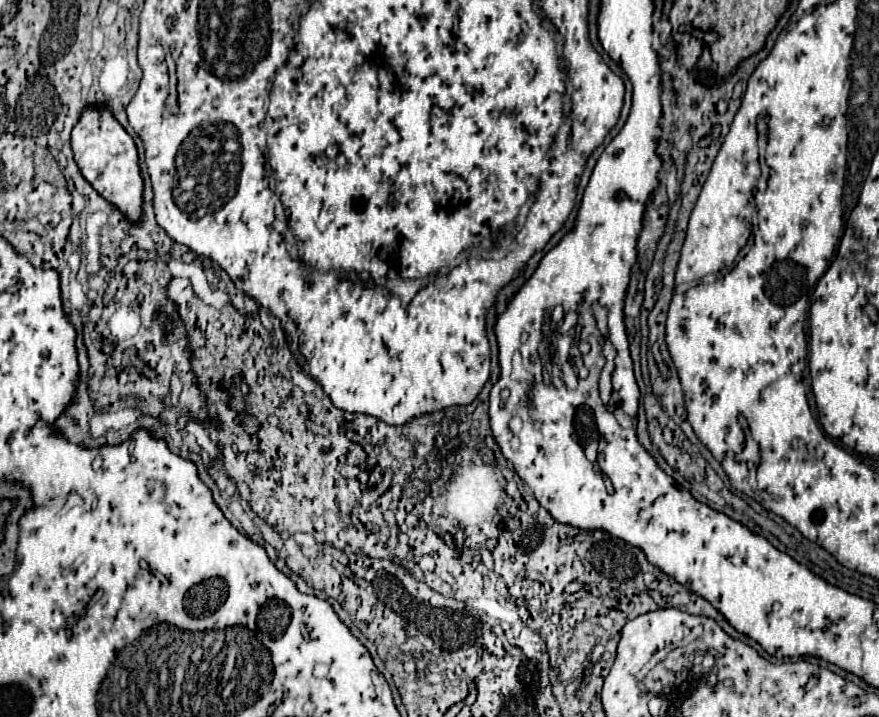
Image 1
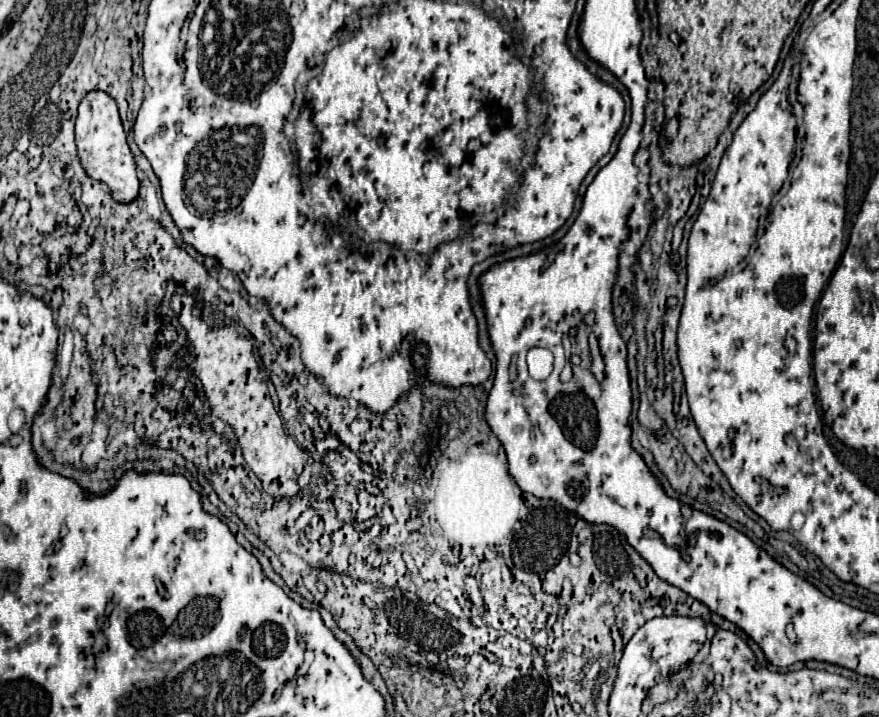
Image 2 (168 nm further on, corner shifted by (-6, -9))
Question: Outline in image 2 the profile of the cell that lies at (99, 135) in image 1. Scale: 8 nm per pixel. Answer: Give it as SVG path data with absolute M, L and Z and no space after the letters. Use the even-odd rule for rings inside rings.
M88 92L80 106L76 118L76 146L78 158L86 174L110 186L112 198L120 204L130 204L138 198L140 180L136 176L136 162L126 144L126 132L122 128L116 102L104 92Z

